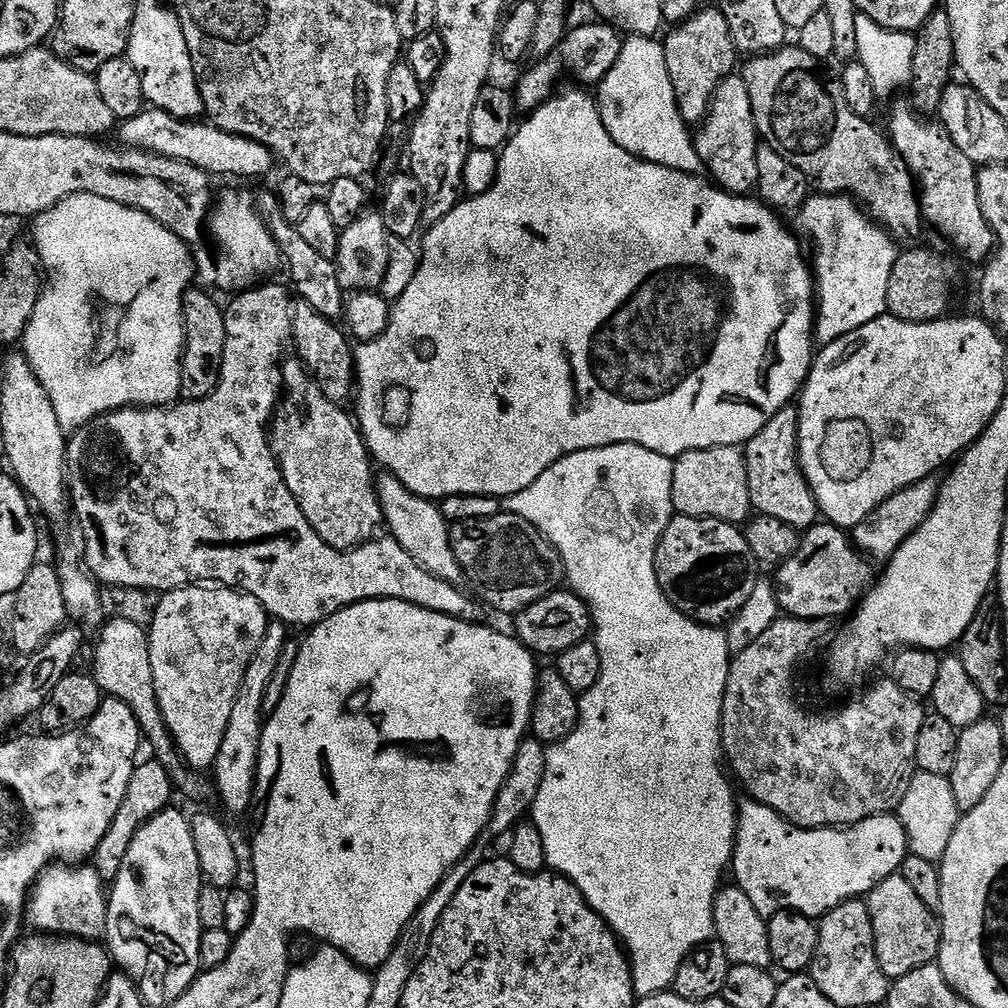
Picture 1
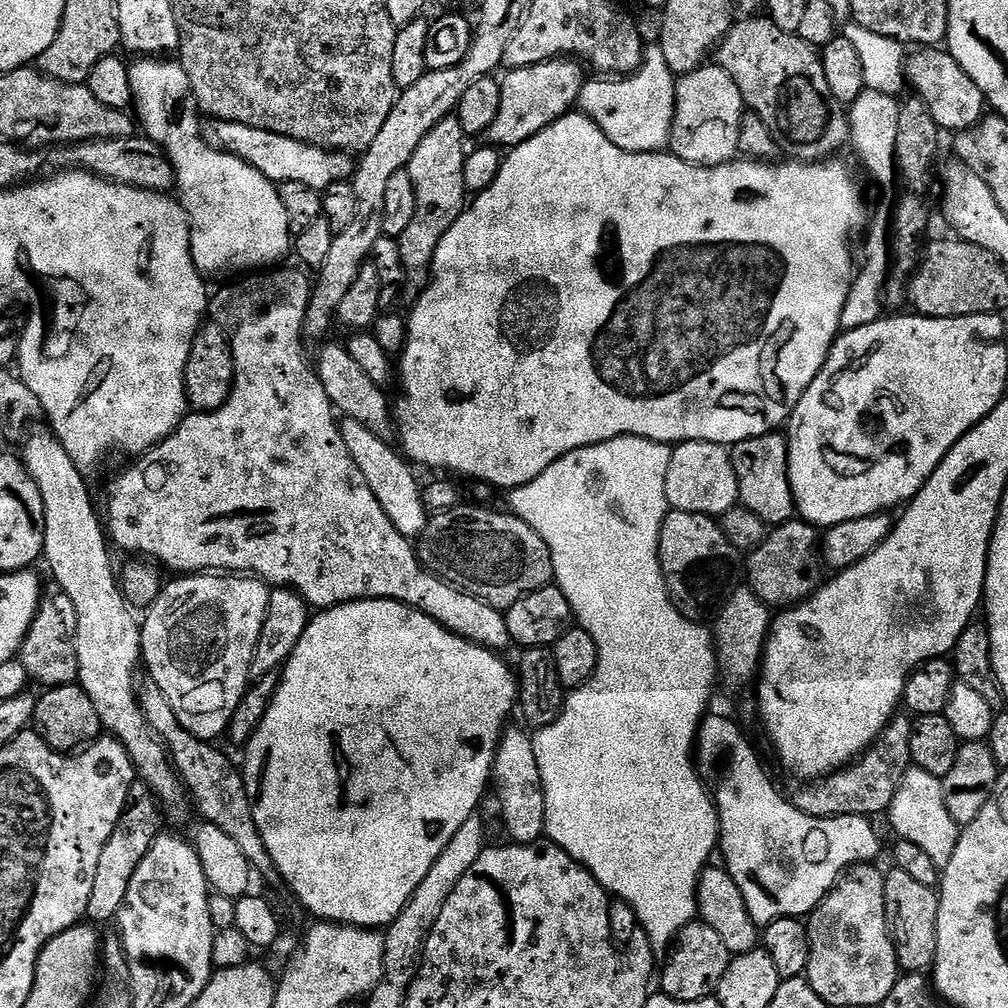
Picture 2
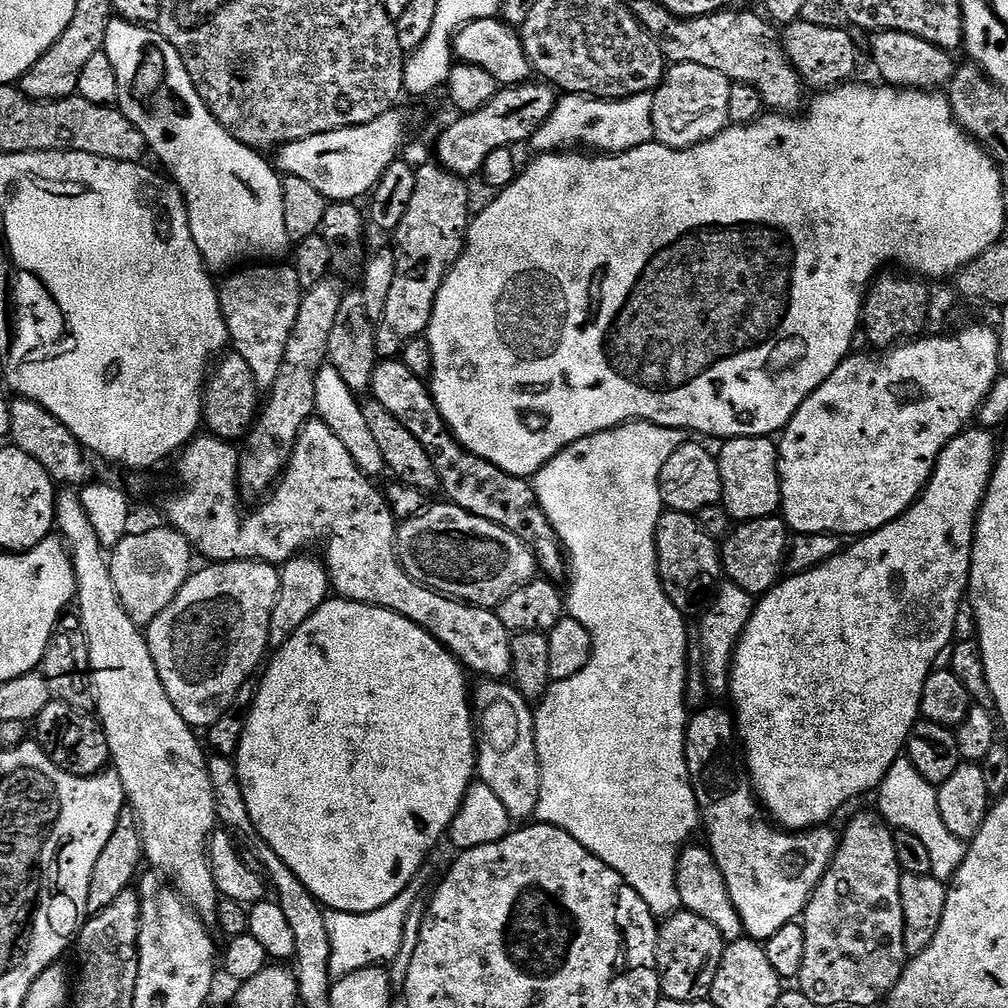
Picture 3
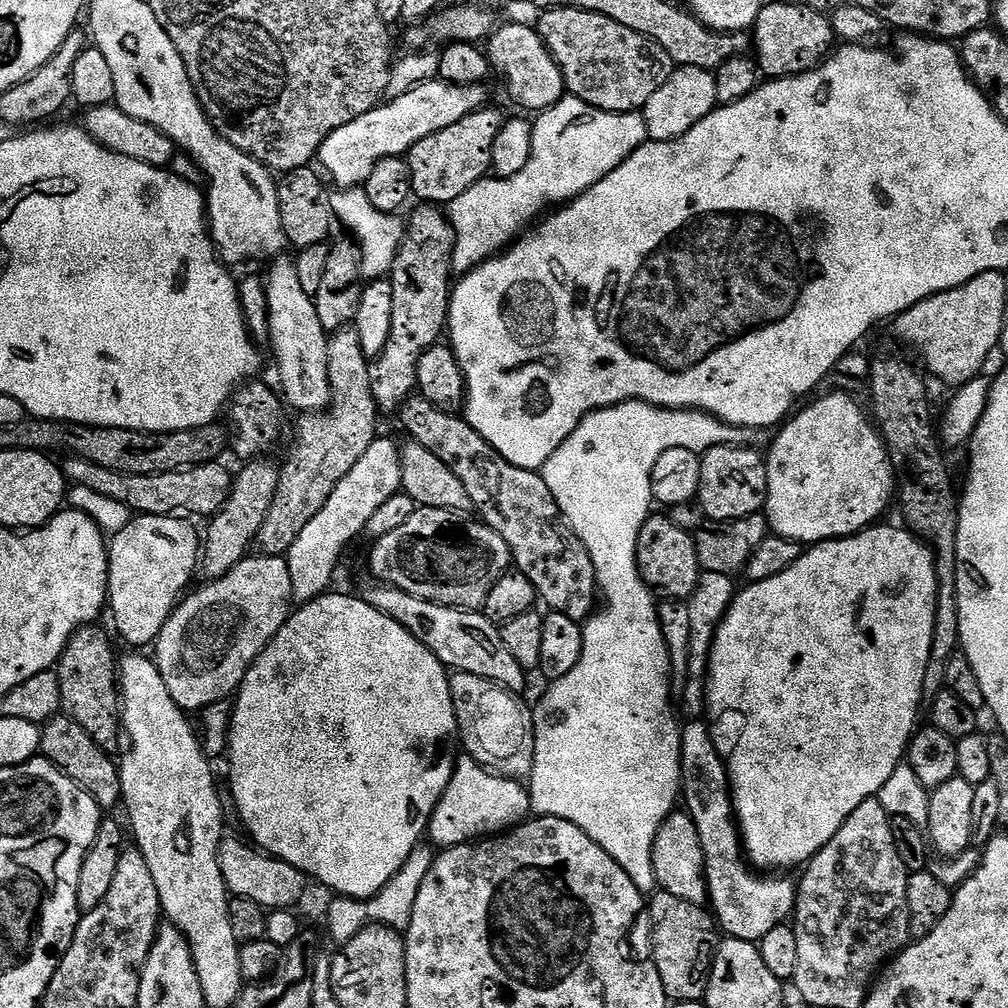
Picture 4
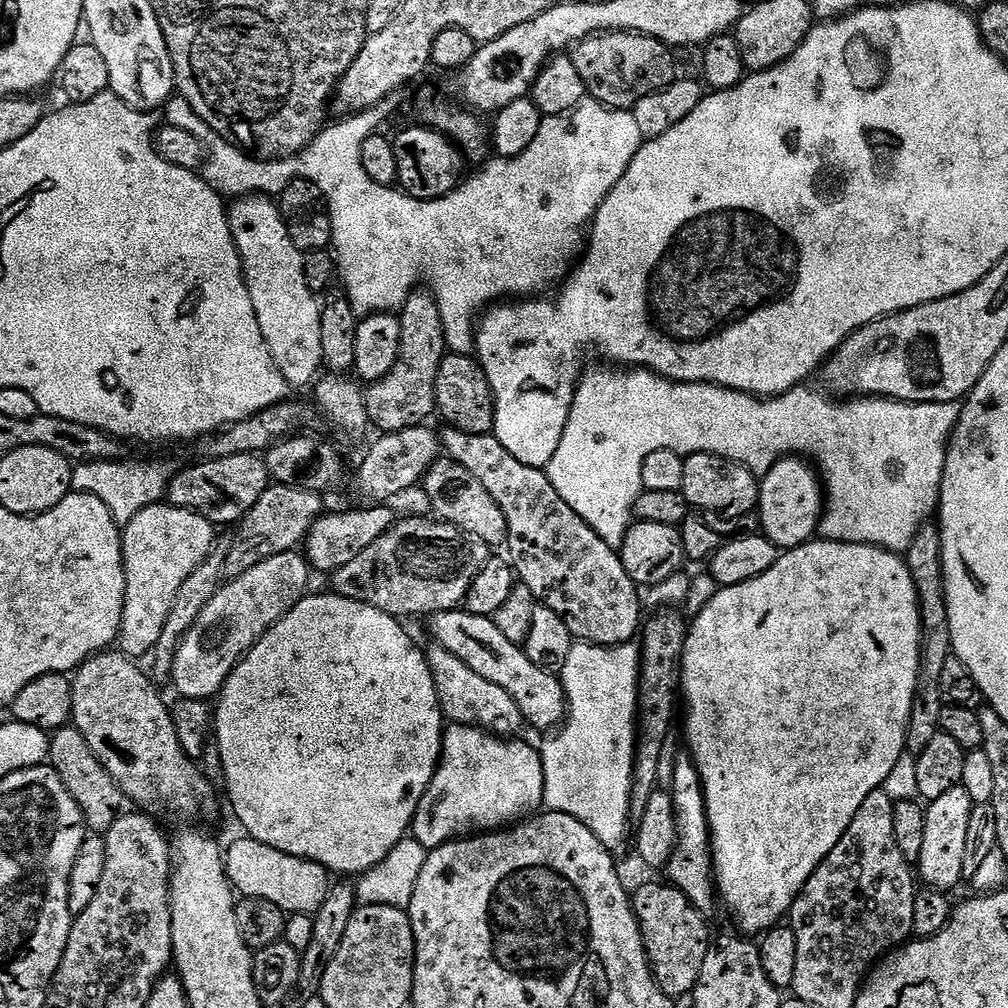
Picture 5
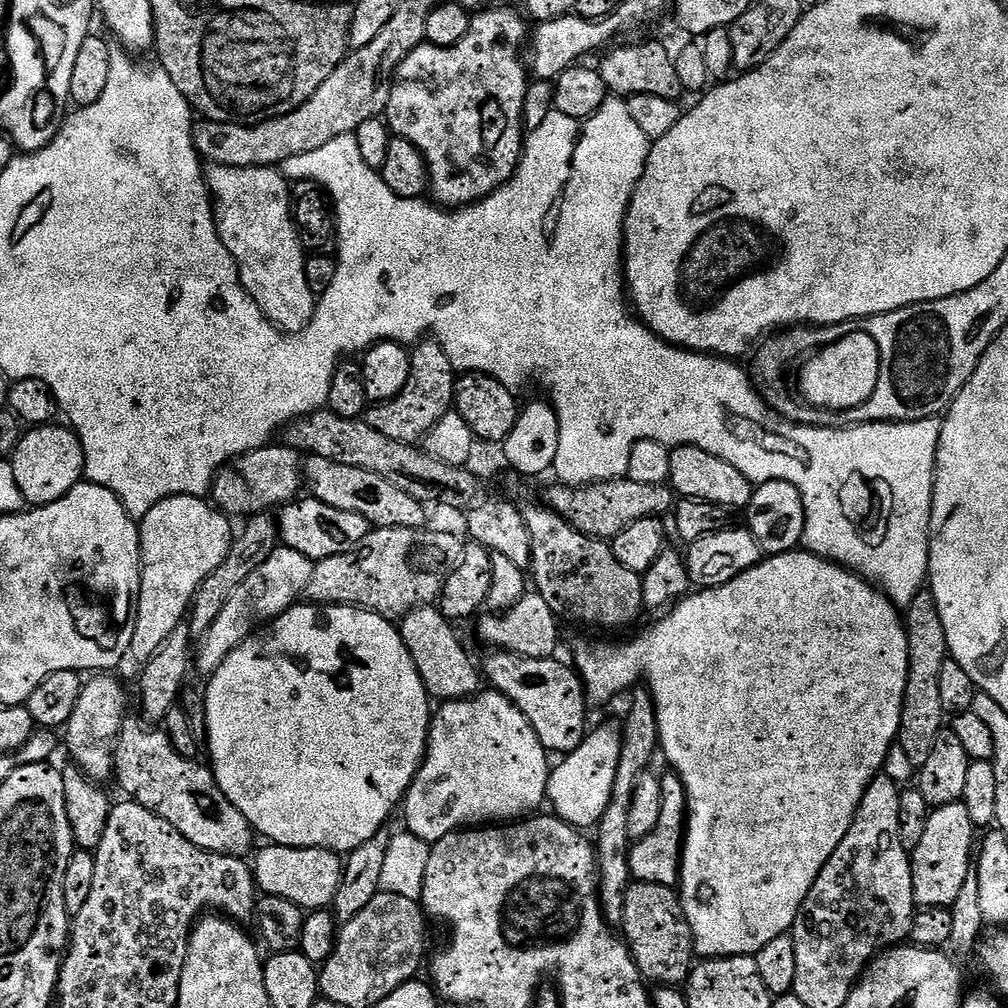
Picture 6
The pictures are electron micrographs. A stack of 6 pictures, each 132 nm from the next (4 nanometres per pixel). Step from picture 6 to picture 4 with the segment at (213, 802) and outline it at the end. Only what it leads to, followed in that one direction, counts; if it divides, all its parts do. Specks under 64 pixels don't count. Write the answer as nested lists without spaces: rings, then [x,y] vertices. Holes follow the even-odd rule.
[[[85,626],[79,628],[72,635],[70,642],[64,647],[64,653],[60,655],[60,662],[56,665],[54,671],[60,689],[62,690],[62,712],[65,716],[72,716],[98,746],[106,750],[112,750],[116,744],[116,735],[122,732],[122,701],[120,699],[120,690],[118,687],[118,656],[112,653],[112,648],[108,645],[108,636],[100,626]]]

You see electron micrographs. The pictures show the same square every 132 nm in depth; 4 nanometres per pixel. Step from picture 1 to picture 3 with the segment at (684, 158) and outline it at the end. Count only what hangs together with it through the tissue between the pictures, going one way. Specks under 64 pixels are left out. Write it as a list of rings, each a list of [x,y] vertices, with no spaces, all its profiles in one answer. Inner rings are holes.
[[[643,92],[634,94],[625,100],[597,100],[594,96],[581,96],[579,94],[564,94],[557,99],[554,110],[550,118],[532,136],[530,147],[533,153],[559,153],[561,150],[575,149],[575,144],[585,144],[588,148],[600,148],[601,153],[615,154],[617,152],[629,152],[643,144],[653,143],[654,122],[652,121],[652,111],[654,102],[653,93]]]

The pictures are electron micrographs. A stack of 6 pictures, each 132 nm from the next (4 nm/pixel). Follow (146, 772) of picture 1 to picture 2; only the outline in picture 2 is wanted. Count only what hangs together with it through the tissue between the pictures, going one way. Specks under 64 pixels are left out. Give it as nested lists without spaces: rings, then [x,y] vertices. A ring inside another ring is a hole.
[[[143,782],[133,784],[128,795],[128,805],[124,808],[122,818],[118,818],[118,826],[114,826],[114,834],[102,849],[98,858],[98,870],[94,874],[94,891],[90,894],[90,906],[87,919],[93,925],[108,924],[117,919],[126,902],[126,890],[130,890],[130,878],[134,878],[134,870],[142,863],[142,858],[150,854],[154,842],[162,834],[160,828],[166,824],[166,816],[156,795]]]

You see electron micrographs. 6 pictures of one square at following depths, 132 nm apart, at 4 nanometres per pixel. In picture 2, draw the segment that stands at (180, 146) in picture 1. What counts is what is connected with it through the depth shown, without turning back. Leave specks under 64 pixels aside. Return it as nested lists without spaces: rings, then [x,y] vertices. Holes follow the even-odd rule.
[[[218,120],[207,125],[206,136],[214,142],[221,152],[229,152],[254,166],[258,174],[279,186],[286,182],[302,182],[302,186],[310,186],[327,190],[334,184],[343,184],[353,175],[354,160],[347,152],[330,152],[326,148],[315,148],[312,144],[303,144],[294,138],[286,138],[282,134],[274,134],[270,130],[258,130],[250,126],[242,126],[242,122],[226,122]]]

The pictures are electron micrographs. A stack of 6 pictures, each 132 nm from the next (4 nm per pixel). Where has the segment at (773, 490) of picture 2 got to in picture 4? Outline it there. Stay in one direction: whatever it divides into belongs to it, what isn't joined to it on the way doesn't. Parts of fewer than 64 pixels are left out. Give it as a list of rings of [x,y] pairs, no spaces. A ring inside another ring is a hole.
[[[723,444],[714,446],[700,456],[700,481],[696,500],[709,521],[745,520],[756,512],[763,512],[768,479],[768,461],[752,446]]]

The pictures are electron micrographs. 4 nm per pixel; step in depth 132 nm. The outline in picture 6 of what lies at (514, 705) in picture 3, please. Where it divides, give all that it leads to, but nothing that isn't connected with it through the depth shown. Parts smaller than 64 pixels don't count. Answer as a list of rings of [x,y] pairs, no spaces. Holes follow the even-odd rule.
[[[425,606],[410,610],[404,619],[399,621],[398,627],[402,642],[406,642],[406,650],[410,650],[410,658],[414,658],[414,666],[418,666],[418,674],[428,687],[429,697],[433,701],[465,700],[481,691],[481,673],[477,665],[476,668],[472,665],[459,634],[452,629],[455,628],[453,621],[447,620],[439,607]]]

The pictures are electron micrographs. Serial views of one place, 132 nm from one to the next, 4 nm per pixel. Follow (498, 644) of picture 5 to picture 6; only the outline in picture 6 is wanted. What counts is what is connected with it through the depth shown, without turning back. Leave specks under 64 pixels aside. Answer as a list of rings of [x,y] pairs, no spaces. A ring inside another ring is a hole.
[[[492,650],[482,664],[482,672],[495,691],[500,692],[534,726],[534,734],[542,742],[542,746],[550,754],[567,754],[572,752],[584,741],[588,724],[588,708],[584,683],[571,667],[559,664],[559,659],[526,658],[516,652]],[[488,675],[488,676],[487,676]],[[585,704],[585,705],[584,705]],[[588,724],[588,725],[587,725]],[[585,727],[585,728],[584,728]]]

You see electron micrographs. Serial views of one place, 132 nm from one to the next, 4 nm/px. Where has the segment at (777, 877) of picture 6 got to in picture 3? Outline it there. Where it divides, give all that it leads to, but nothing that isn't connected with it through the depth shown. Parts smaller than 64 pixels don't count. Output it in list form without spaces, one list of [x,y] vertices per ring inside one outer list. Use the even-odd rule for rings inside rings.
[[[972,426],[965,431],[959,432],[959,434],[944,447],[942,454],[936,459],[936,468],[932,472],[930,479],[928,479],[928,485],[924,487],[924,491],[920,493],[920,496],[908,508],[907,512],[903,512],[898,519],[890,522],[886,526],[882,526],[877,532],[870,532],[867,536],[853,539],[851,543],[849,543],[852,544],[849,548],[847,545],[847,547],[840,551],[834,558],[826,561],[822,567],[815,568],[809,572],[803,572],[797,576],[788,576],[787,578],[781,579],[765,596],[759,597],[759,599],[755,601],[752,617],[743,634],[740,636],[740,640],[737,642],[736,652],[733,654],[732,673],[728,690],[730,700],[736,703],[736,708],[734,707],[734,723],[738,729],[738,740],[742,745],[742,755],[746,761],[752,786],[756,789],[757,797],[761,805],[766,809],[767,815],[771,817],[779,827],[785,830],[807,830],[827,825],[829,823],[828,819],[830,819],[847,800],[852,800],[855,796],[864,796],[871,788],[872,791],[879,789],[881,782],[884,781],[886,774],[890,770],[890,766],[894,766],[894,762],[901,759],[902,753],[905,751],[908,743],[908,736],[912,733],[912,727],[916,725],[917,720],[921,719],[920,703],[922,702],[922,686],[926,686],[926,678],[937,667],[936,659],[938,659],[940,655],[943,657],[945,653],[949,651],[950,645],[957,635],[957,633],[955,634],[956,619],[960,616],[960,603],[962,605],[965,603],[966,593],[968,591],[968,575],[970,574],[970,566],[972,565],[972,543],[976,537],[976,518],[980,515],[980,505],[984,503],[984,496],[988,492],[988,484],[992,481],[992,469],[996,467],[998,459],[998,443],[996,444],[996,440],[992,436],[995,435],[993,435],[991,431],[979,426]]]

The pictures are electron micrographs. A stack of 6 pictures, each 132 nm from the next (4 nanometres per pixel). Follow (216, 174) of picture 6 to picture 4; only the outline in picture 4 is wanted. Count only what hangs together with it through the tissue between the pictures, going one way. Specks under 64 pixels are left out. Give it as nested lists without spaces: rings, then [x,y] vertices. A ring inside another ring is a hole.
[[[281,254],[271,261],[272,269],[266,275],[268,289],[268,338],[272,352],[276,355],[276,368],[280,371],[280,384],[284,387],[282,396],[289,405],[300,408],[301,413],[324,412],[333,403],[330,374],[328,373],[328,338],[322,322],[318,322],[318,310],[313,296],[302,290],[302,281],[298,279],[295,259],[291,255]]]

